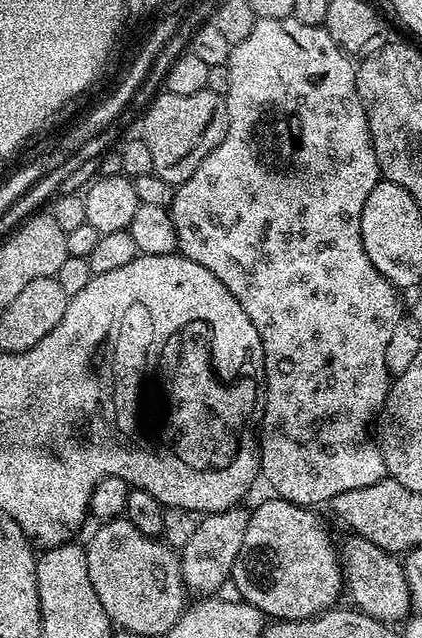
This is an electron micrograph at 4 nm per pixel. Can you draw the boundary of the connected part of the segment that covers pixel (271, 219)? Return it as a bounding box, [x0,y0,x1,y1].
[171,16,401,507]

